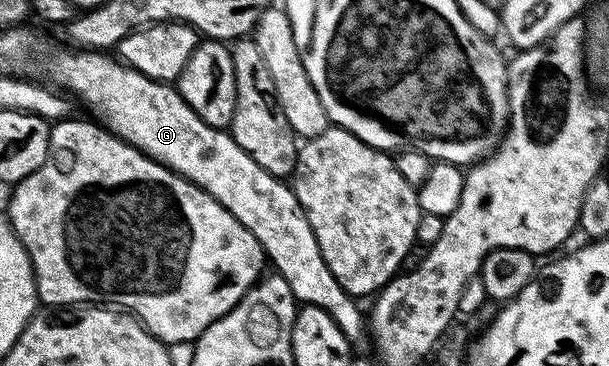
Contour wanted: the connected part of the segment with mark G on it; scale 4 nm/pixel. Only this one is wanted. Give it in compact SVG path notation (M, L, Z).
M73 50L70 53L51 62L51 70L62 89L68 90L72 95L79 95L83 101L101 110L106 131L126 140L132 148L138 148L152 160L158 160L171 171L178 172L185 180L202 188L208 196L216 198L244 228L255 234L271 268L273 264L272 271L281 276L287 286L291 286L294 300L331 314L339 330L343 330L343 334L349 339L350 345L363 343L365 336L367 340L366 313L365 316L361 313L361 308L357 305L360 303L347 290L343 290L343 286L339 286L335 274L331 274L327 262L323 262L323 254L319 250L319 242L315 242L311 222L307 222L307 214L301 209L299 198L284 179L267 174L267 170L263 170L263 166L259 166L259 162L255 162L255 158L251 158L251 154L247 154L247 150L243 150L243 146L239 146L228 131L213 128L203 122L203 118L199 118L199 114L195 114L191 106L187 106L172 83L152 80L116 57L99 50Z

